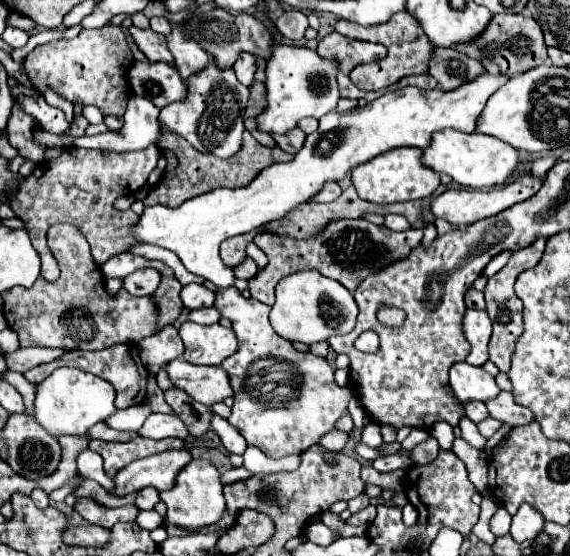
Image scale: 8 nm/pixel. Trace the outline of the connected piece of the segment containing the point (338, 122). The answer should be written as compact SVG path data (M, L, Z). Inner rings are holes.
M481 74L473 82L459 86L457 90L419 90L413 86L391 90L381 98L369 102L365 108L355 108L349 112L329 112L319 120L319 130L307 136L303 148L295 154L295 160L273 164L247 186L247 188L219 188L209 194L195 196L177 208L151 206L145 208L139 224L133 226L133 234L143 244L155 244L167 248L179 256L183 266L197 276L213 282L219 288L235 286L235 274L223 264L219 256L219 244L241 232L251 232L271 220L283 218L289 210L309 202L327 180L341 180L359 164L373 160L375 156L401 148L427 148L431 134L443 128L453 128L461 132L475 132L479 114L483 112L487 100L495 90L499 90L509 76ZM327 138L333 142L329 154L319 154L317 144Z

